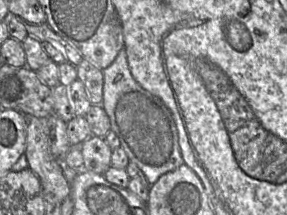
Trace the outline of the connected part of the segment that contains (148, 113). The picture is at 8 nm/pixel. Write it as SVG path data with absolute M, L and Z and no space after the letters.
M124 48L102 72L104 76L102 107L110 119L111 130L118 136L121 148L130 162L141 170L152 185L163 174L184 164L174 118L161 99L146 91L133 78Z

